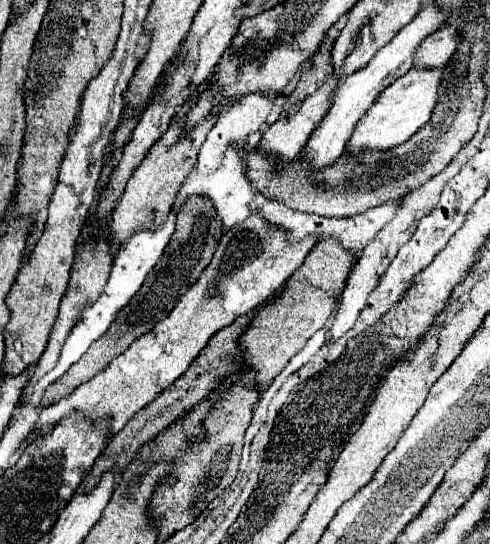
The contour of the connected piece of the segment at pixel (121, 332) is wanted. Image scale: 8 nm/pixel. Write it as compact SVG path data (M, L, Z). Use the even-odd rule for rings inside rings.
M189 196L177 212L175 234L171 236L167 248L163 250L163 256L153 266L151 274L147 274L139 294L135 294L135 298L131 298L131 302L117 314L115 322L111 324L111 330L107 330L107 334L103 334L103 338L99 338L91 346L91 350L87 350L87 354L79 362L75 362L71 366L71 370L67 370L67 374L63 374L63 378L59 378L51 386L47 386L47 390L41 396L39 406L41 408L51 406L51 404L59 402L61 398L65 398L67 394L71 394L77 386L85 384L95 374L105 370L113 358L117 358L131 346L133 340L137 340L139 336L149 332L159 320L163 320L173 310L173 306L179 302L179 298L197 282L199 274L207 268L207 264L213 258L215 248L219 246L221 236L223 236L223 224L221 224L221 218L217 216L217 210L215 210L211 198Z

